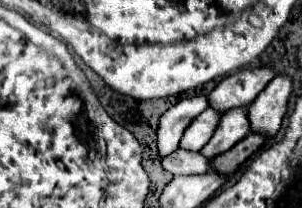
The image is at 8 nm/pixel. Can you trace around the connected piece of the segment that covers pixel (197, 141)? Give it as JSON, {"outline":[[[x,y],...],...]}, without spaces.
{"outline":[[[206,109],[204,113],[200,113],[200,117],[196,117],[188,125],[188,129],[180,141],[180,147],[190,149],[190,151],[200,151],[210,141],[212,133],[216,131],[220,117],[222,117],[222,113],[216,109]]]}

